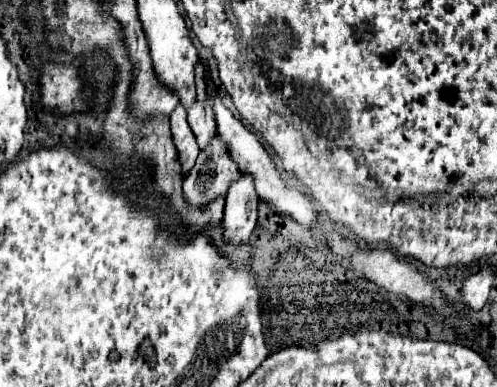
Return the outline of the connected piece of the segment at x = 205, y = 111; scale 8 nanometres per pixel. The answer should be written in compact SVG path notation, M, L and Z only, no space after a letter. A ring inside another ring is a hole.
M194 103L188 109L188 123L196 135L198 147L204 149L212 141L212 135L216 135L216 121L214 121L214 113L212 113L212 105ZM198 107L200 107L200 111L198 111Z

